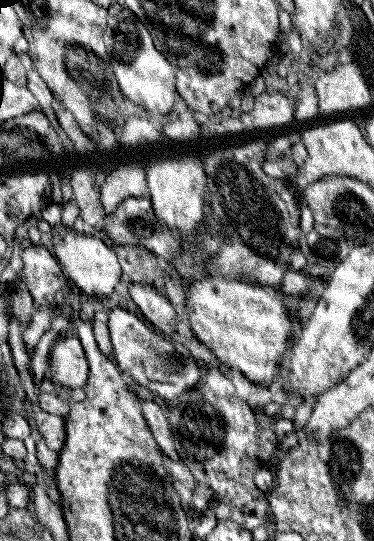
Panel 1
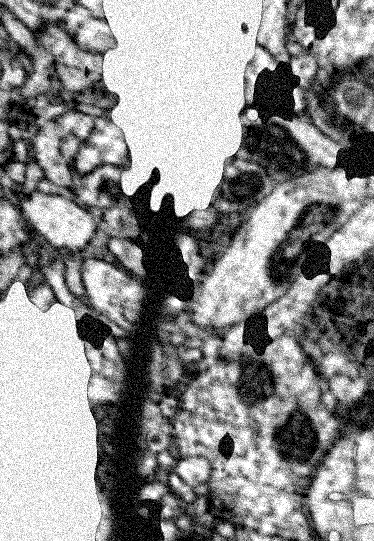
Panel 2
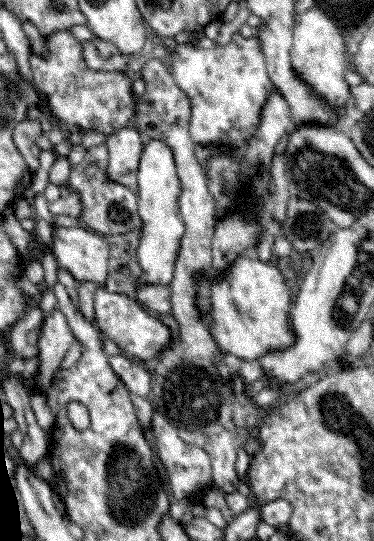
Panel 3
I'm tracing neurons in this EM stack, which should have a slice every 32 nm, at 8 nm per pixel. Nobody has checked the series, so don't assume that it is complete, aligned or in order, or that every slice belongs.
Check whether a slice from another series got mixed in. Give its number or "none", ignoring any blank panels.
none

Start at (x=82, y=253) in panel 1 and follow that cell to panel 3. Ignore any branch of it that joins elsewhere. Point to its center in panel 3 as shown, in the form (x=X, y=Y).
(x=84, y=253)

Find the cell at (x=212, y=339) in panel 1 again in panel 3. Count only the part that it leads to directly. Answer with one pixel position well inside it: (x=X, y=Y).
(x=252, y=303)

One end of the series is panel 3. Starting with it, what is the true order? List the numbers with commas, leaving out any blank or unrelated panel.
3, 2, 1

